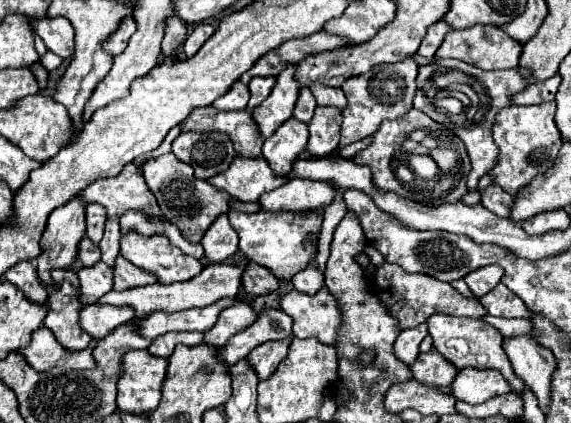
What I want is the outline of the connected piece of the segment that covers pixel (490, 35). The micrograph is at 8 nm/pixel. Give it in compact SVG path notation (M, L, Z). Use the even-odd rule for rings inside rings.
M479 23L479 25L473 25L469 29L447 33L445 41L441 43L441 47L437 51L437 57L459 59L459 61L475 65L479 69L493 71L493 69L513 69L519 63L519 53L521 53L521 45L515 39L507 37L507 33L503 33L501 27Z

